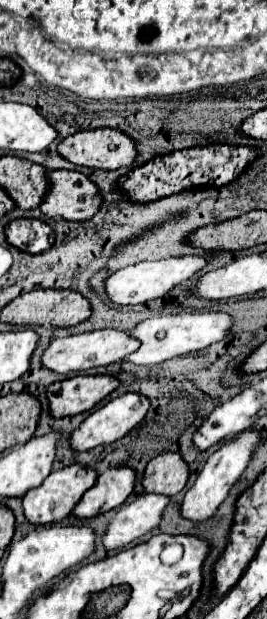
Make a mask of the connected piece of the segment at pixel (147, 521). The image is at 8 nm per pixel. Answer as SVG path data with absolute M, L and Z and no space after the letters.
M146 493L134 503L122 505L104 535L106 549L128 547L134 539L150 533L154 527L160 525L168 503L170 497L166 495Z

